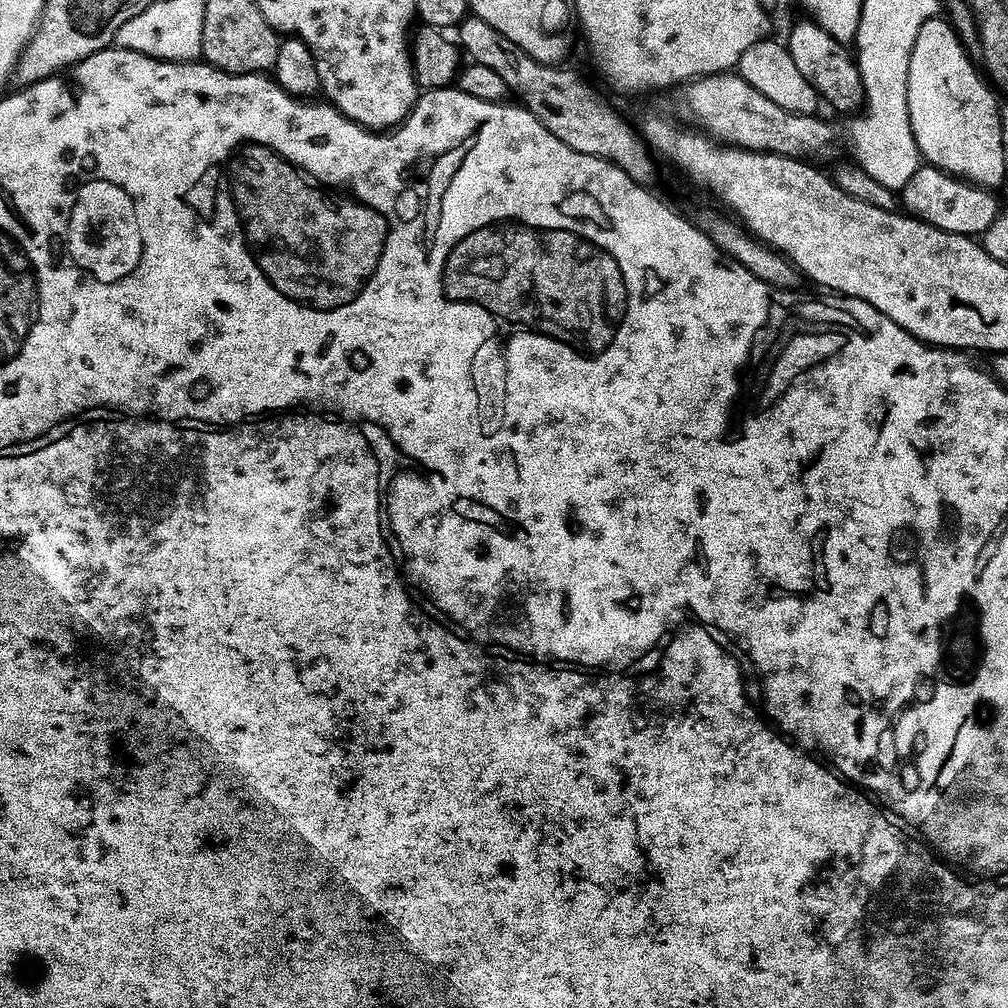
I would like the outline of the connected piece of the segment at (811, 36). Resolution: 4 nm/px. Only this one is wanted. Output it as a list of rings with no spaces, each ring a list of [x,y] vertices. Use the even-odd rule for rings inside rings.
[[[803,19],[789,30],[788,40],[786,39],[790,58],[794,58],[794,66],[798,66],[802,78],[806,78],[806,82],[810,82],[810,86],[814,86],[814,90],[823,103],[825,100],[826,103],[833,104],[838,111],[848,112],[844,114],[855,113],[863,105],[864,87],[853,53],[849,49],[847,52],[844,49],[847,47],[831,36],[815,20]]]

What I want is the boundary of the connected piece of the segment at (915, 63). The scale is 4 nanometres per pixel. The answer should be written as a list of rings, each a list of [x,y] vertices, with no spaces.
[[[937,18],[922,22],[918,38],[914,38],[906,86],[906,102],[910,106],[910,130],[914,130],[914,142],[918,142],[921,157],[931,167],[967,180],[969,184],[979,184],[981,188],[996,190],[1004,180],[1006,164],[1006,157],[1002,154],[1001,105],[996,104],[997,93],[990,87],[989,81],[980,72],[981,77],[976,73],[971,58],[964,53],[964,47],[965,41],[947,19]]]

